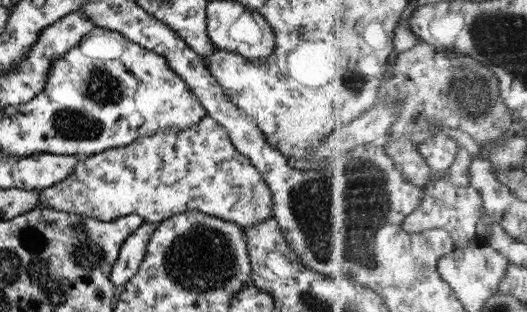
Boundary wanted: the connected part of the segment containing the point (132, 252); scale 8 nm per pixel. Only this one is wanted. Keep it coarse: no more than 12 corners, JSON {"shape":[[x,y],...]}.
{"shape":[[142,222],[119,246],[108,278],[123,285],[138,270],[154,223]]}

